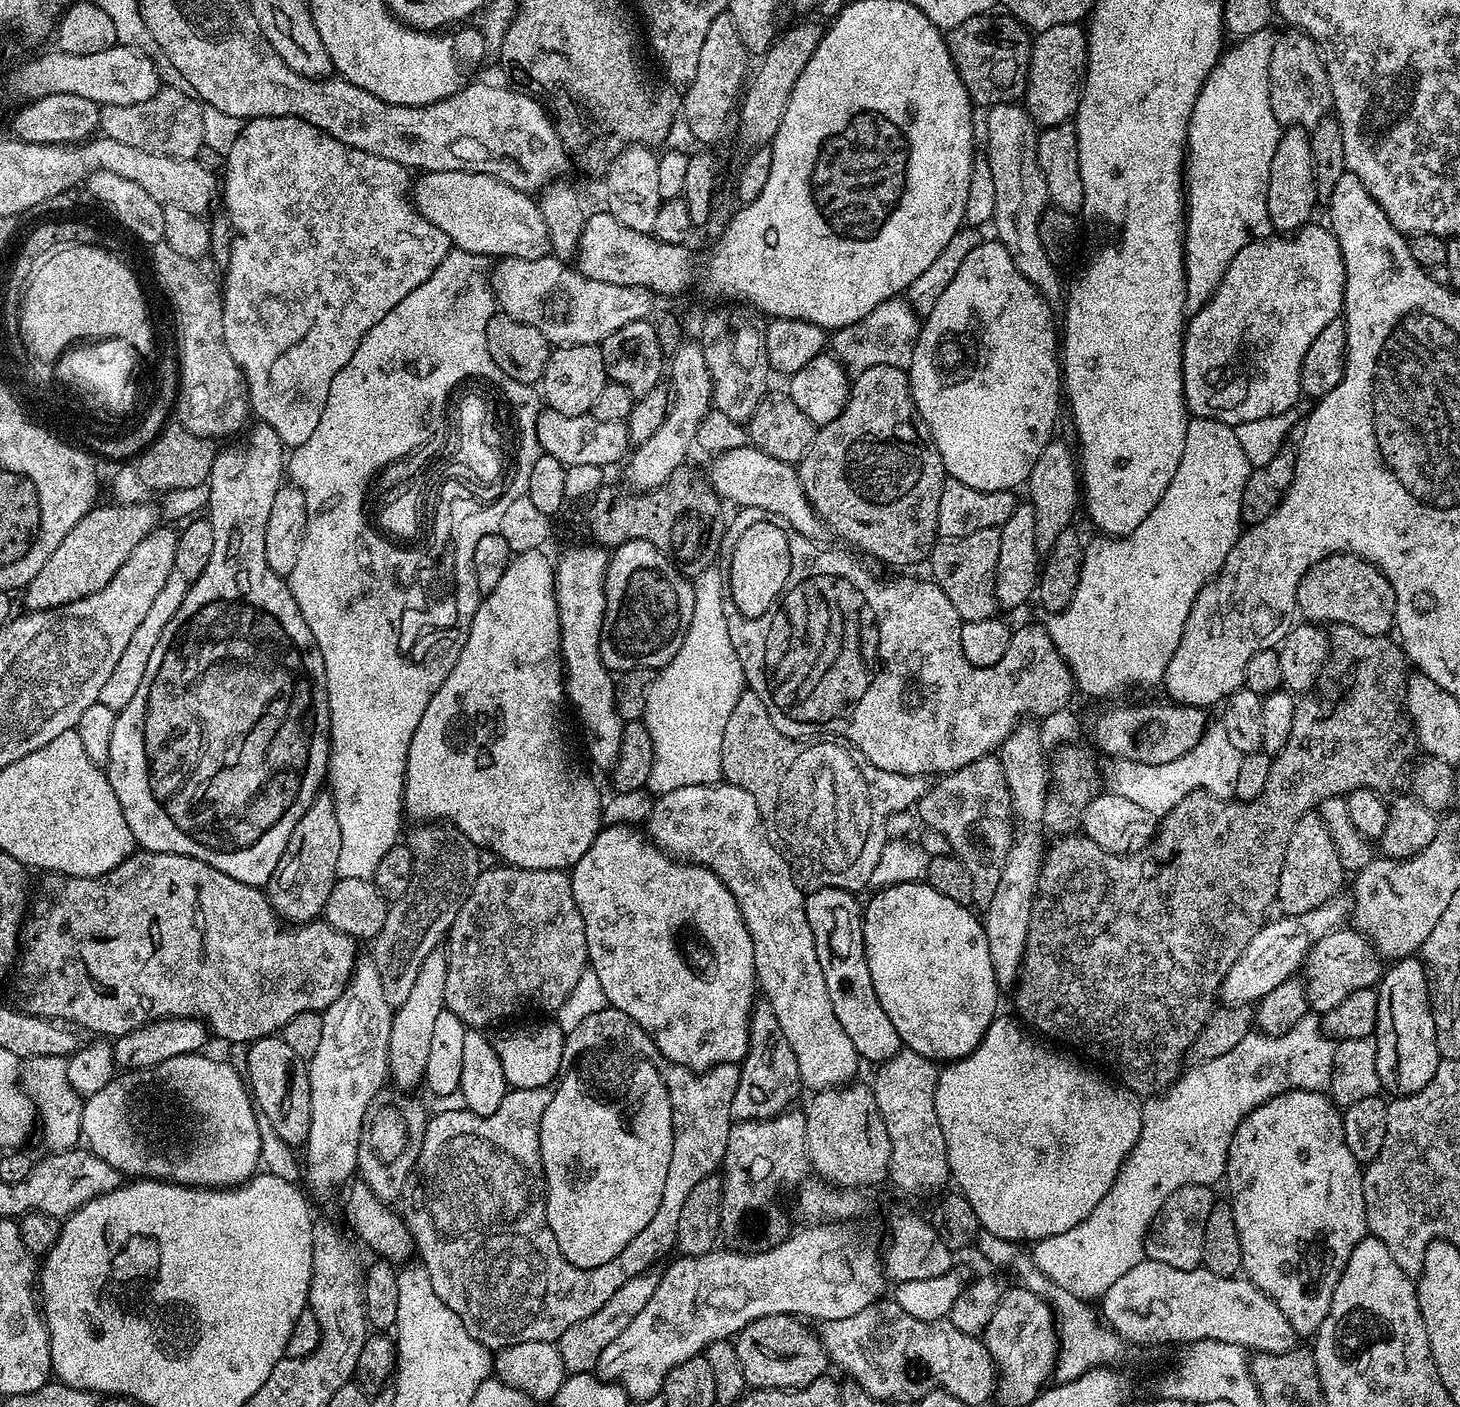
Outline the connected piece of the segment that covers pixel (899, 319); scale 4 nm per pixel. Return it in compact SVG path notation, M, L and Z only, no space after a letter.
M893 298L870 310L866 318L845 328L835 329L833 336L836 337L830 340L830 348L836 359L852 374L883 364L907 370L912 365L914 346L920 339L921 323L921 317L910 307L907 299Z

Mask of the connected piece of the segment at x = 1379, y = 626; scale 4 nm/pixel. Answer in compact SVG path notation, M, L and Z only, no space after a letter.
M1338 552L1335 556L1328 556L1322 562L1318 562L1316 565L1314 565L1314 567L1311 568L1307 574L1305 574L1300 582L1300 585L1298 586L1298 590L1296 591L1296 607L1299 615L1303 617L1305 621L1324 622L1320 620L1329 620L1329 625L1339 626L1345 624L1346 626L1354 626L1358 630L1362 630L1371 636L1385 635L1385 633L1387 633L1396 622L1396 599L1394 598L1394 590L1390 586L1390 582L1383 574L1381 574L1381 572L1378 571L1378 569L1374 567L1374 565L1370 563L1369 560L1364 560L1361 558L1361 556L1351 556L1351 554L1348 552Z

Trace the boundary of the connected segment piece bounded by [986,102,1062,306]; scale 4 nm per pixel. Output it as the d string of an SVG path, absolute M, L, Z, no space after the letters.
M1019 103L994 104L988 112L988 153L986 159L990 174L994 174L994 198L990 201L992 210L991 227L996 227L995 239L1006 246L1006 254L1014 258L1014 266L1032 283L1036 291L1056 306L1062 300L1062 284L1057 265L1046 258L1042 242L1038 239L1038 218L1049 207L1046 178L1038 166L1036 137L1038 127L1026 108Z

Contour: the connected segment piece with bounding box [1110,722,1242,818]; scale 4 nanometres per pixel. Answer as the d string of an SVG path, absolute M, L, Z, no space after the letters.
M1216 722L1204 731L1202 739L1189 752L1182 754L1182 758L1174 758L1174 762L1139 764L1133 760L1119 761L1120 773L1113 778L1110 788L1122 798L1138 802L1138 806L1150 810L1153 816L1160 818L1178 806L1186 794L1199 788L1213 796L1231 797L1236 791L1241 755L1230 743L1230 738L1226 738L1224 725Z

